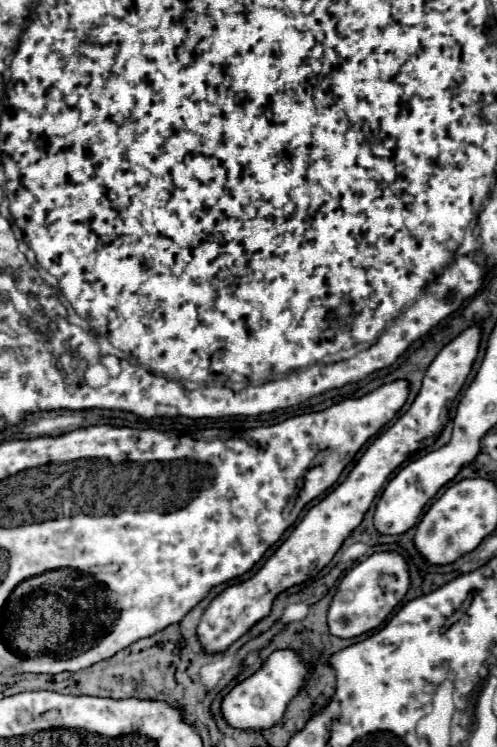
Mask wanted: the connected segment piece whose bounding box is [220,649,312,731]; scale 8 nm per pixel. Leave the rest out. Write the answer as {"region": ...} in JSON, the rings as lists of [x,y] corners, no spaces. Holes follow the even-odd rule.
{"region":[[[278,649],[262,663],[262,667],[254,675],[240,681],[222,699],[222,703],[220,703],[222,717],[234,729],[244,729],[244,731],[248,731],[248,729],[254,729],[254,731],[268,729],[268,727],[276,725],[282,719],[284,709],[288,707],[290,699],[296,695],[298,689],[302,689],[306,685],[304,677],[310,677],[310,673],[312,673],[312,667],[306,665],[296,651]],[[296,677],[300,677],[300,679],[296,679]]]}

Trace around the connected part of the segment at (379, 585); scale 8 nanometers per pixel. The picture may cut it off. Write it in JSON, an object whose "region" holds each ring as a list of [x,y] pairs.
{"region":[[[378,551],[368,559],[352,567],[340,581],[338,591],[328,609],[328,627],[336,637],[358,637],[372,629],[378,629],[394,607],[404,599],[410,587],[408,561],[396,551]]]}

